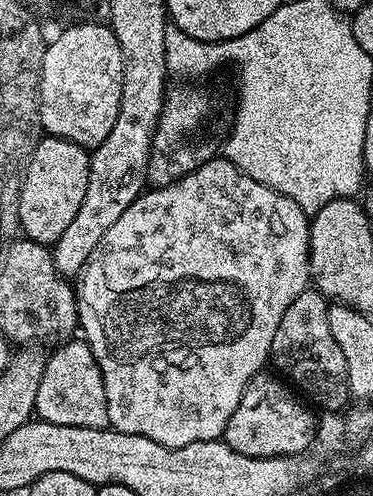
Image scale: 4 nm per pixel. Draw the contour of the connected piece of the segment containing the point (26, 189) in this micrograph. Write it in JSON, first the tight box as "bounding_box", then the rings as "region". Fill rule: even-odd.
{"bounding_box":[17,136,91,247],"region":[[[44,136],[37,143],[33,155],[27,161],[23,173],[23,185],[19,189],[17,204],[19,204],[19,225],[23,228],[22,236],[28,241],[35,241],[38,245],[48,247],[54,245],[65,227],[77,216],[81,202],[85,200],[85,187],[89,187],[89,167],[91,166],[91,153],[82,145],[66,141],[60,137]]]}

